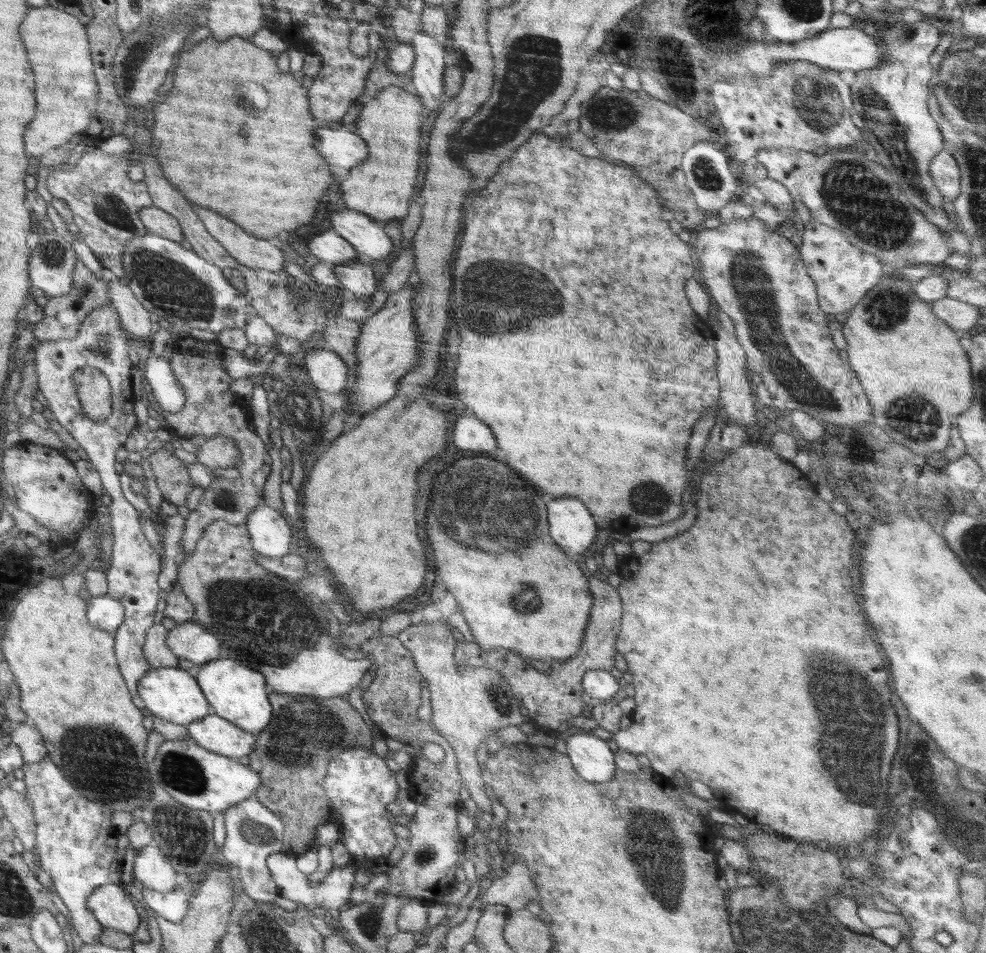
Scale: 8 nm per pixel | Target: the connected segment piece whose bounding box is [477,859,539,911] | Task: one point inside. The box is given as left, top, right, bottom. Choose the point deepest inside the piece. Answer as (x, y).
(516, 889)

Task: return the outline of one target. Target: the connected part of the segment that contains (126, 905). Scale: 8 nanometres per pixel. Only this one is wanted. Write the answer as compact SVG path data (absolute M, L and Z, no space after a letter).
M116 884L96 888L88 898L87 907L104 927L132 935L140 926L141 920L136 914L138 910L122 887Z

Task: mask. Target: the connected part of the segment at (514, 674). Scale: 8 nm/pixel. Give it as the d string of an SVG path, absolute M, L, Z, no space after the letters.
M592 592L594 606L590 611L587 627L578 652L567 659L551 661L547 672L540 672L533 666L522 662L518 656L514 656L509 650L492 650L482 652L482 666L500 670L502 676L508 680L513 694L516 694L520 705L528 710L528 718L538 728L546 729L551 733L559 734L567 730L567 722L580 714L586 714L588 707L582 701L583 688L581 680L588 670L605 670L610 672L614 668L615 642L621 629L623 608L620 604L620 596L616 592Z

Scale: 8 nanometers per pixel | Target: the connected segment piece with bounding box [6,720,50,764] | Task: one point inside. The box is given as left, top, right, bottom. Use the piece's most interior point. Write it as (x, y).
(25, 736)

